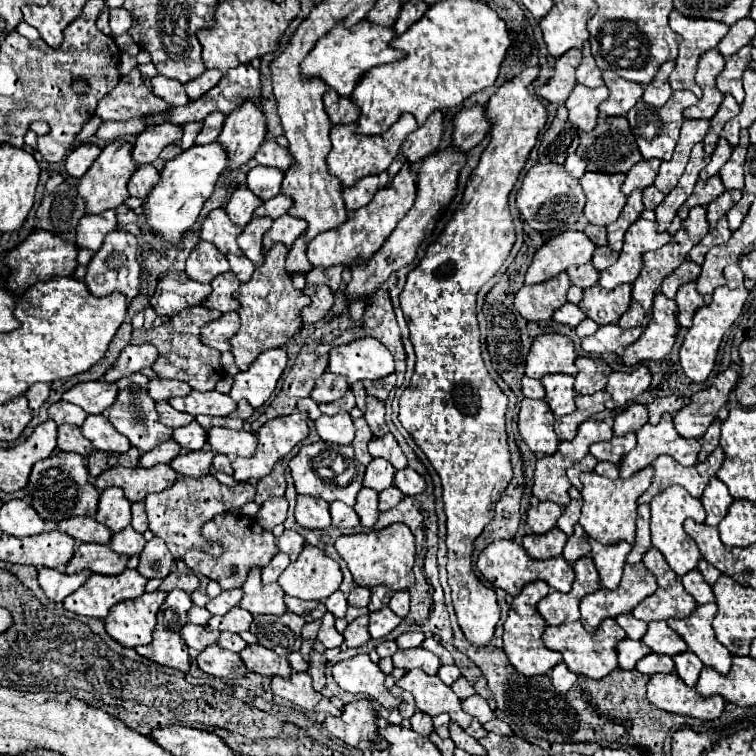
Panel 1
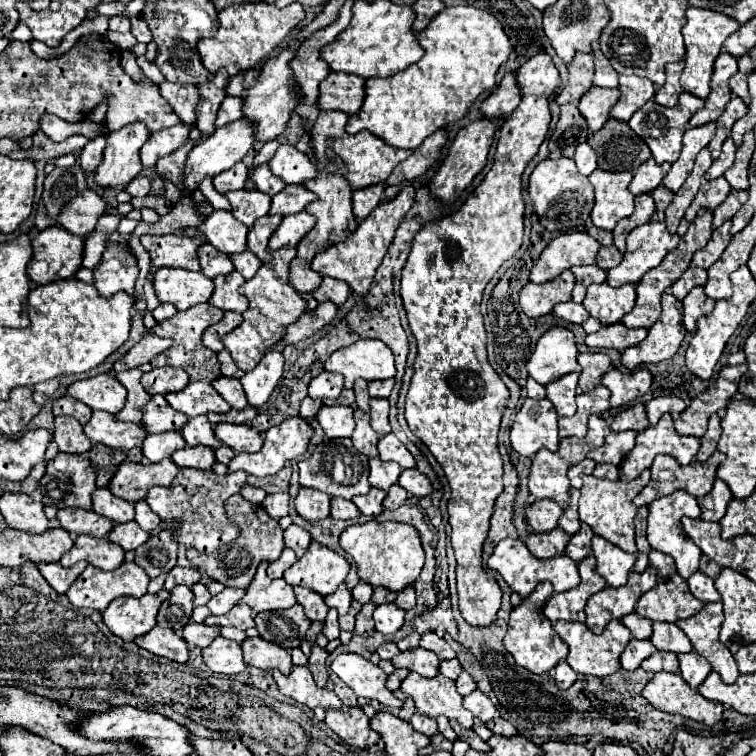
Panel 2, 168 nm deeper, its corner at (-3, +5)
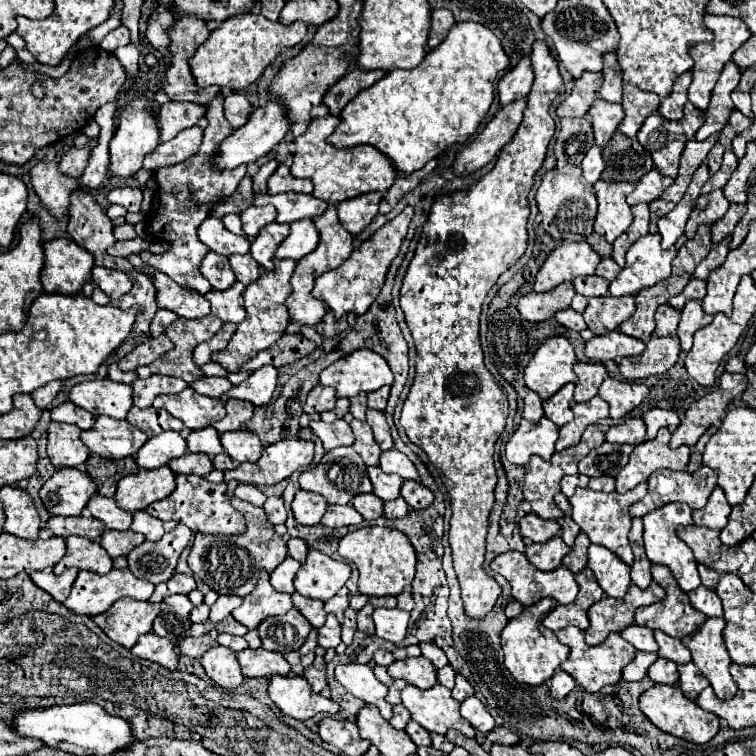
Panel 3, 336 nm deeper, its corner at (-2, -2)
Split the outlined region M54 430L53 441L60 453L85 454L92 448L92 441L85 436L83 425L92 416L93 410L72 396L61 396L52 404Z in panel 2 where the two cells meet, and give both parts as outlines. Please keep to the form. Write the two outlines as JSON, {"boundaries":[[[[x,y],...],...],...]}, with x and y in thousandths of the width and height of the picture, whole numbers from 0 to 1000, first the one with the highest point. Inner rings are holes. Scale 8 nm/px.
{"boundaries":[[[[91,522],[81,524],[71,529],[67,542],[71,552],[81,549],[95,550],[107,562],[114,562],[123,546],[118,537]]],[[[73,550],[70,553],[70,583],[79,599],[112,601],[122,593],[122,583],[112,577],[110,562],[95,550]]]]}

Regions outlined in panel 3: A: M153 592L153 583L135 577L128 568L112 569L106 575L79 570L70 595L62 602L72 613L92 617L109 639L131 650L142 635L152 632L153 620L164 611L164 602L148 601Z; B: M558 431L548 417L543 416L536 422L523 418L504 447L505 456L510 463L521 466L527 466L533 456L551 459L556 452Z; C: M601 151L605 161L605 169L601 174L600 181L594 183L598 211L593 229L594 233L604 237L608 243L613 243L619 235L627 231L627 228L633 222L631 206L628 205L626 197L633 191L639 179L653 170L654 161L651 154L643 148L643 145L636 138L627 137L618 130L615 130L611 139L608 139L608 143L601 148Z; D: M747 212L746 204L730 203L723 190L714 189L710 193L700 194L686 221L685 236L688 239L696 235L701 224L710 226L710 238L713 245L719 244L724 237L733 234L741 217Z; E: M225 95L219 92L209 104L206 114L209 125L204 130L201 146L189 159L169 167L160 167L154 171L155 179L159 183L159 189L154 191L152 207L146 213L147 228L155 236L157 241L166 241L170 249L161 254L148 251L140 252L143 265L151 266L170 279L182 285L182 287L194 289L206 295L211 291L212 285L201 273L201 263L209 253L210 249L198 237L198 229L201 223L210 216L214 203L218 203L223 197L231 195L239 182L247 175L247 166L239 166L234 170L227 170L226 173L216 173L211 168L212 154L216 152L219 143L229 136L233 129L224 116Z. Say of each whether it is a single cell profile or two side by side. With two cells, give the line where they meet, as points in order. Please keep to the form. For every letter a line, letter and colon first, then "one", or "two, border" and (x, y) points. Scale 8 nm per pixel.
A: two, border (147, 600), (137, 600), (130, 597), (117, 599), (104, 611), (92, 617)
B: one
C: two, border (600, 180), (627, 181), (634, 184)
D: two, border (730, 203), (726, 211), (709, 225)
E: one

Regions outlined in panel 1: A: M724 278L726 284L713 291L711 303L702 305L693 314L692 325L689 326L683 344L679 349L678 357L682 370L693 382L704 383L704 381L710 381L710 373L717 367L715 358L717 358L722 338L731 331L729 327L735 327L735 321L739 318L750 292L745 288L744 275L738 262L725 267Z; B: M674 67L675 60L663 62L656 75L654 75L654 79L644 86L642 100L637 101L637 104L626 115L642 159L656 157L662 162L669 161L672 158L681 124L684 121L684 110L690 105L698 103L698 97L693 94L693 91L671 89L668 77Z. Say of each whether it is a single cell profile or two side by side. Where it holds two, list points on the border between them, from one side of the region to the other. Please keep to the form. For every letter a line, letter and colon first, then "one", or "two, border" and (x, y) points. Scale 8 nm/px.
A: one
B: two, border (672, 90), (668, 99), (661, 106), (653, 106), (642, 100)

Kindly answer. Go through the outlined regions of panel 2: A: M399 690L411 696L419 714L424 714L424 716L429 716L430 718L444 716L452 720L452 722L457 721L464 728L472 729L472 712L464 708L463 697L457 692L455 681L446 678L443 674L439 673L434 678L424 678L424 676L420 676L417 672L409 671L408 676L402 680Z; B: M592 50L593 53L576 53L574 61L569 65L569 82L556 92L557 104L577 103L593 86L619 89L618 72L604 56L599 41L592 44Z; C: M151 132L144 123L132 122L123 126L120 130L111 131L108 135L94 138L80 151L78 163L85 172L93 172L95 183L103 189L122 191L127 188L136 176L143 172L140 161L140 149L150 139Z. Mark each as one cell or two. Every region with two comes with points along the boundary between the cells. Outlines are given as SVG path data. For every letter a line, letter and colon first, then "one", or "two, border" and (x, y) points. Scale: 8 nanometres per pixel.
A: one
B: two, border (593, 53), (594, 69), (593, 85)
C: two, border (104, 136), (105, 145), (94, 173)

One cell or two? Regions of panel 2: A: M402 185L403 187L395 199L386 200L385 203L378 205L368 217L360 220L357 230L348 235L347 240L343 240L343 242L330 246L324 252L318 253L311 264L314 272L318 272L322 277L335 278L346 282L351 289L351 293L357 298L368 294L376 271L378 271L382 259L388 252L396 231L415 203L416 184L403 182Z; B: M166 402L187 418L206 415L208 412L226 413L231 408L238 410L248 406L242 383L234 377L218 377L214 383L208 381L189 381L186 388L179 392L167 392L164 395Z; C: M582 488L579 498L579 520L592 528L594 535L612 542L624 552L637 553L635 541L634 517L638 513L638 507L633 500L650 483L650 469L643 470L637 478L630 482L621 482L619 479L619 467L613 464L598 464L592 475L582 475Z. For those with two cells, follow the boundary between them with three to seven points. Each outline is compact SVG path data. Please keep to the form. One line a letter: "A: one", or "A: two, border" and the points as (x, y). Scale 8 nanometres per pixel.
A: one
B: two, border (214, 383), (214, 388), (231, 407)
C: two, border (592, 475), (610, 480), (619, 479)

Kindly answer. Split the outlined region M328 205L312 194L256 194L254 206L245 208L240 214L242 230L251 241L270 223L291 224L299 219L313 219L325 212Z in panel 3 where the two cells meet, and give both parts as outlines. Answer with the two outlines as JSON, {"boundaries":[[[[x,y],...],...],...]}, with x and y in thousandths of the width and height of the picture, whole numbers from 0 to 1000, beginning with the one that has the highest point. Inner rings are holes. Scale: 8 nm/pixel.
{"boundaries":[[[[374,255],[364,259],[339,257],[336,272],[364,274],[364,294],[385,296],[396,290],[414,290],[431,279],[434,269],[413,257]]],[[[358,271],[352,272],[332,272],[324,275],[317,283],[321,298],[323,312],[331,319],[343,311],[345,303],[357,295],[364,294],[365,278]]]]}

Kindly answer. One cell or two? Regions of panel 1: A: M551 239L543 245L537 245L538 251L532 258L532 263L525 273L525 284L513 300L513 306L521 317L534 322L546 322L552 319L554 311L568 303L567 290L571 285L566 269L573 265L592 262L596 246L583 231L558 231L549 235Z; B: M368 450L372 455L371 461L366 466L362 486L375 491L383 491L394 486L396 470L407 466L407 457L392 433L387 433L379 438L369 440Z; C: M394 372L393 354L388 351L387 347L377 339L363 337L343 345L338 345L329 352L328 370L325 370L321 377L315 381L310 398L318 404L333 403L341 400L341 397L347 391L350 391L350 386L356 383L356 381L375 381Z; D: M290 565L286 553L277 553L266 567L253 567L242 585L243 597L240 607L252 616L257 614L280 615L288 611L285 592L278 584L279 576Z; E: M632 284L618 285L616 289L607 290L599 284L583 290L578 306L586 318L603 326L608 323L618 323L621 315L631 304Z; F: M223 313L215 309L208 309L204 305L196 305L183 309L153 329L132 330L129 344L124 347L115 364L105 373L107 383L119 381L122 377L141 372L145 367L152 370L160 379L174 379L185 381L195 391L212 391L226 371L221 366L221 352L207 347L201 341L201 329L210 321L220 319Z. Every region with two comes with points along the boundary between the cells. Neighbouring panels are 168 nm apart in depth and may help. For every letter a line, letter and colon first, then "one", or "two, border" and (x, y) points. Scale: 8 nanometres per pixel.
A: two, border (565, 272), (558, 272), (554, 276), (535, 284), (525, 284)
B: two, border (372, 458), (375, 456), (384, 458), (395, 470)
C: two, border (328, 370), (333, 373), (340, 373), (349, 386)
D: two, border (262, 568), (261, 579), (265, 583), (277, 582)
E: one
F: two, border (128, 344), (150, 343), (157, 352), (157, 358), (152, 363), (152, 366)

